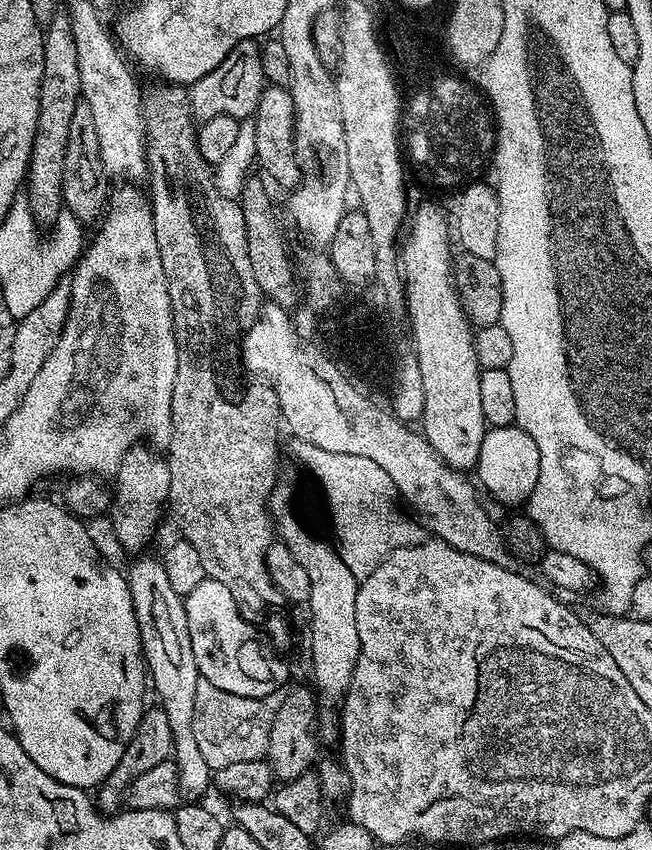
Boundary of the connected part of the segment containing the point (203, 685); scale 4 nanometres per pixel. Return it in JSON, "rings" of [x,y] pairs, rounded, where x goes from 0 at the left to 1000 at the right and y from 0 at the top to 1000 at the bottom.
{"rings":[[[316,799],[304,802],[304,816],[298,816],[294,871],[301,874],[305,893],[319,898],[321,905],[354,901],[365,896],[390,896],[410,891],[410,873],[426,833],[433,831],[437,815],[417,814],[408,820],[368,820],[365,816],[337,812]]]}

